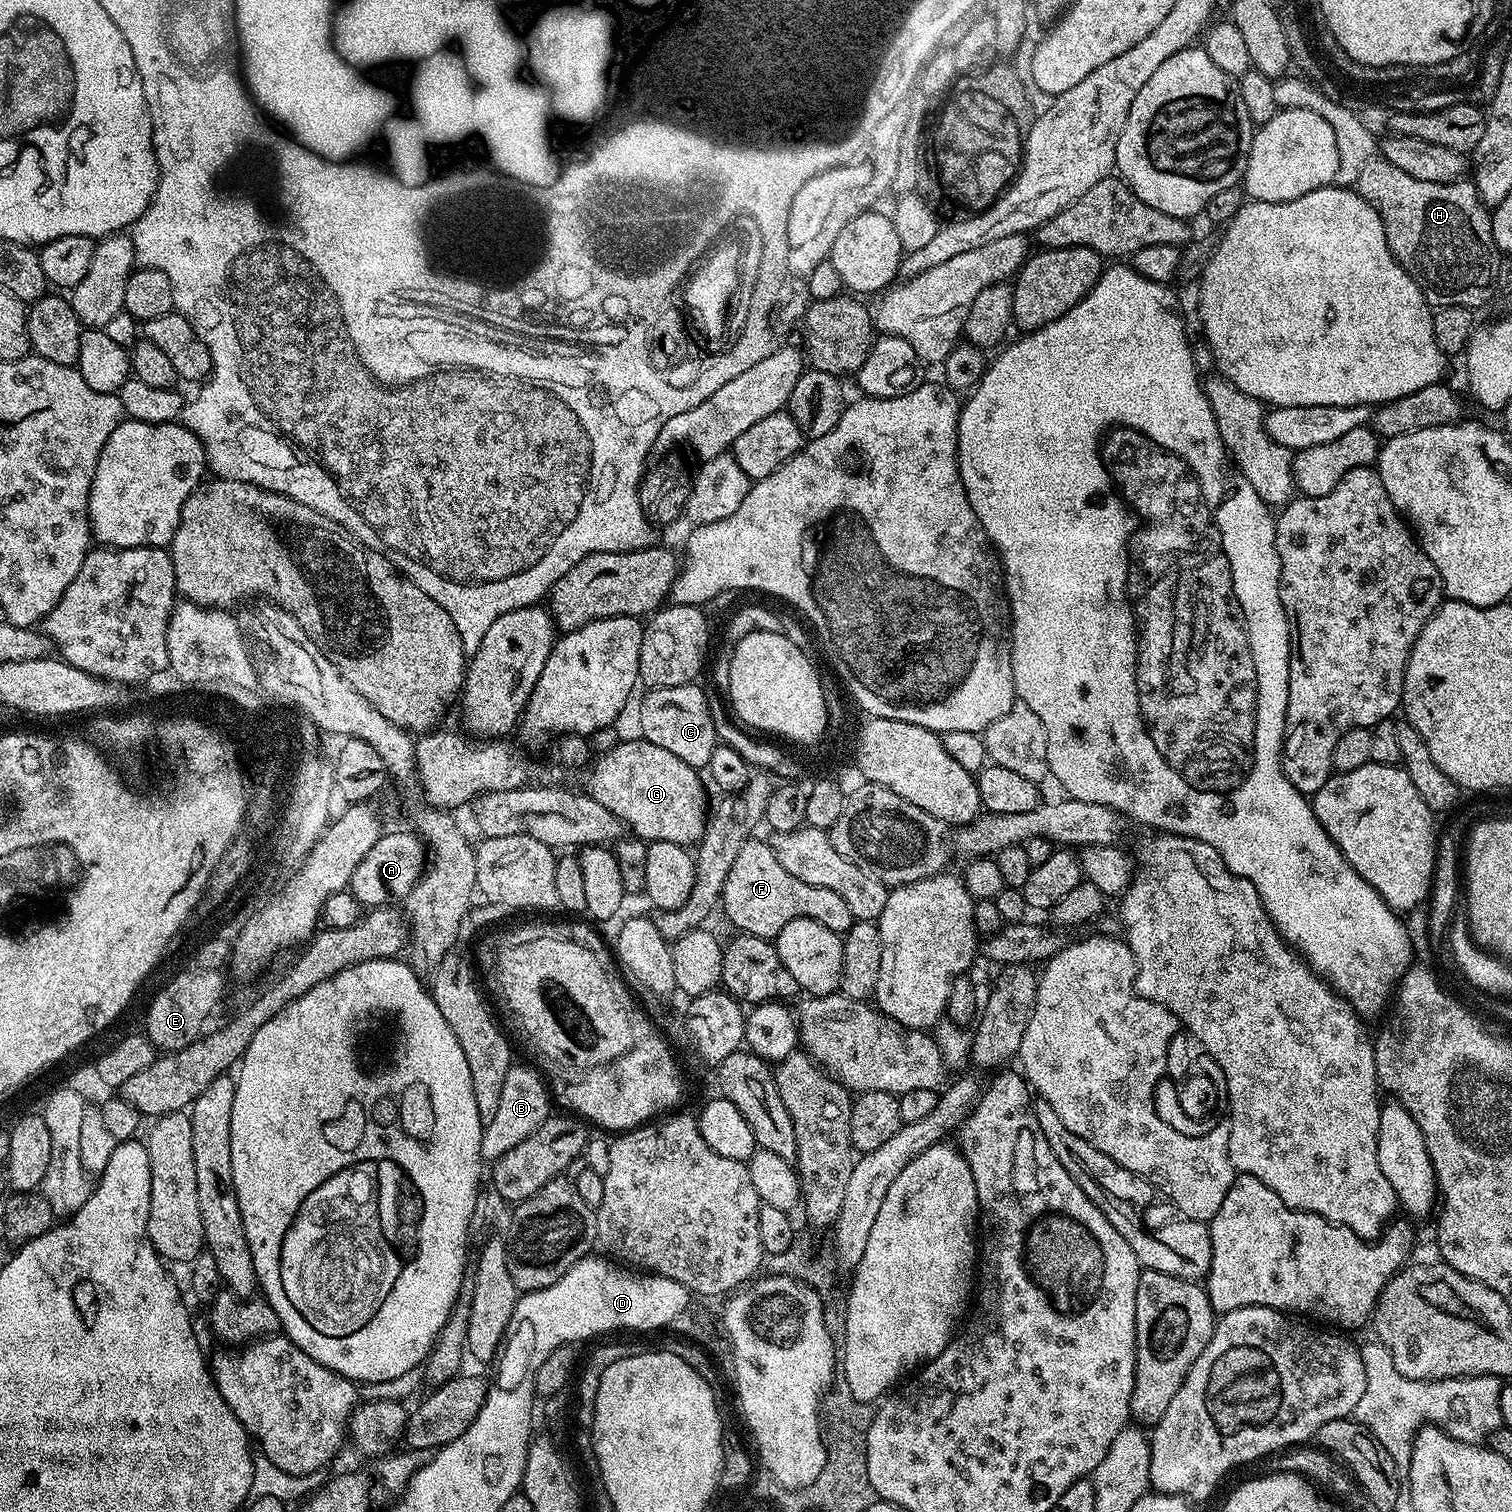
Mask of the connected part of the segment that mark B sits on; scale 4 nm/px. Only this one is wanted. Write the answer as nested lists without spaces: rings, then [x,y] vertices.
[[[514,1066],[506,1074],[506,1082],[502,1082],[502,1095],[498,1101],[498,1110],[494,1119],[484,1125],[482,1142],[480,1143],[480,1155],[485,1161],[495,1162],[506,1154],[506,1150],[514,1150],[518,1142],[530,1138],[542,1122],[546,1122],[550,1115],[550,1088],[538,1073],[532,1068],[520,1068]]]

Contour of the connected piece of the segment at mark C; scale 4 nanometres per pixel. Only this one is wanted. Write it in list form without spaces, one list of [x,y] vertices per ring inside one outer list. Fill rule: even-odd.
[[[693,682],[645,691],[644,701],[640,704],[639,735],[654,742],[654,746],[662,746],[662,750],[670,750],[674,758],[682,758],[682,762],[691,768],[704,770],[710,762],[710,754],[714,754],[718,737],[708,696],[698,685],[699,683]]]

